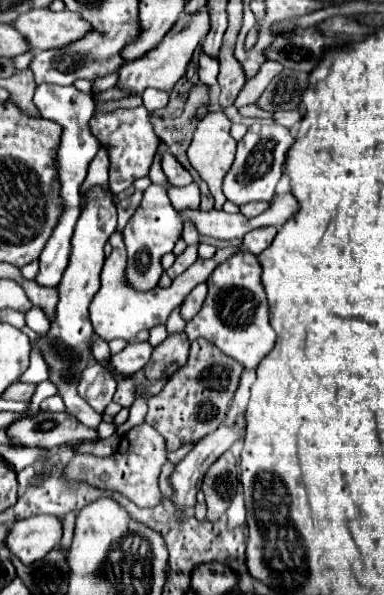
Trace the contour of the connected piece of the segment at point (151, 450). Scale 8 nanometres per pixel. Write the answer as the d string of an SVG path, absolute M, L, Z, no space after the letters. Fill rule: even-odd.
M147 423L140 424L125 434L125 440L121 440L117 452L109 458L95 458L95 460L71 460L65 466L65 476L69 480L87 482L97 488L117 490L125 494L131 502L137 506L151 508L161 502L161 490L159 490L159 474L163 464L167 462L167 450L165 440L157 434L157 430Z

